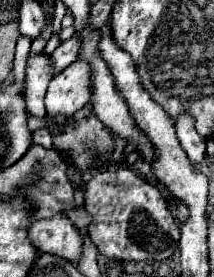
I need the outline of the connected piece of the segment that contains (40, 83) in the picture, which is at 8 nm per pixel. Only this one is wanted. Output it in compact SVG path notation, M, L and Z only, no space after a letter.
M44 53L42 55L28 55L24 101L26 101L26 111L32 117L46 117L44 93L46 93L50 79L52 79L50 75L52 75L52 63L48 61L48 57Z

